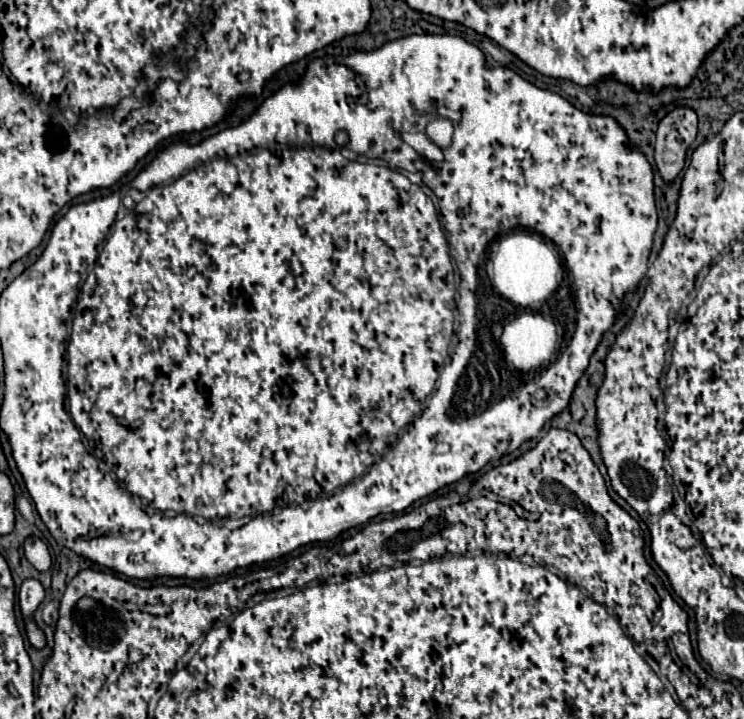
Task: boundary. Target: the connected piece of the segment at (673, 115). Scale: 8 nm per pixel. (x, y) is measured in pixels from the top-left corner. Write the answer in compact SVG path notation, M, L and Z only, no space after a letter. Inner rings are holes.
M675 107L657 127L655 163L665 181L673 181L685 165L687 149L697 135L697 115L691 107Z

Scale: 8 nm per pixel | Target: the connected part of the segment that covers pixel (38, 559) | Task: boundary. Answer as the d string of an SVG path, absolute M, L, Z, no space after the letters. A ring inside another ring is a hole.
M29 537L25 541L25 557L37 571L47 571L51 567L49 549L39 537Z

